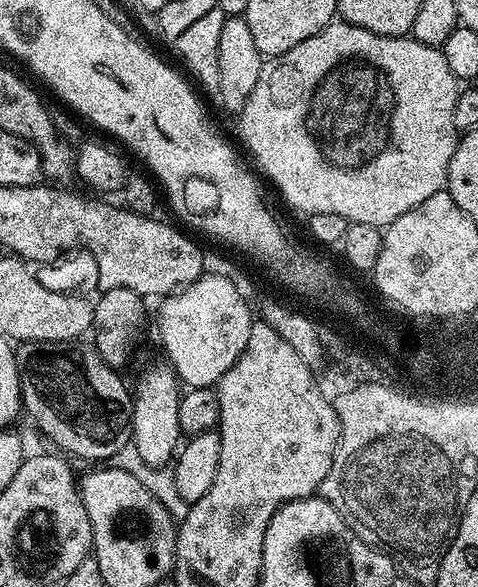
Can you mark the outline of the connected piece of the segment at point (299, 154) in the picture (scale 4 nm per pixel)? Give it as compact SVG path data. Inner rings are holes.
M334 19L329 22L319 35L311 39L303 39L299 47L291 47L281 57L270 57L259 71L259 83L255 83L255 91L247 99L241 109L241 137L247 148L253 152L257 165L273 180L273 185L285 196L289 205L294 205L302 215L310 213L326 213L327 215L343 215L350 223L371 223L378 227L387 227L399 215L419 207L423 199L431 199L431 195L442 192L446 188L445 180L451 163L451 155L455 155L455 147L459 140L459 130L455 127L455 103L459 92L459 82L447 67L447 59L436 45L419 43L411 35L388 37L367 31L348 21Z

